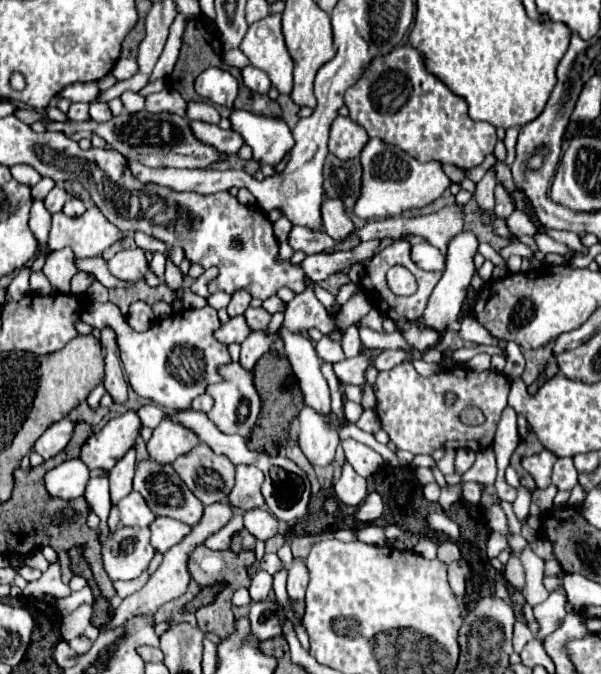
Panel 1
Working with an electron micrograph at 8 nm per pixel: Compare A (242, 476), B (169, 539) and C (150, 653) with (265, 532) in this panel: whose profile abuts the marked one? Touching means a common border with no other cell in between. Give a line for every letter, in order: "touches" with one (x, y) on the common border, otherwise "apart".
A: touches (254, 508)
B: apart
C: apart

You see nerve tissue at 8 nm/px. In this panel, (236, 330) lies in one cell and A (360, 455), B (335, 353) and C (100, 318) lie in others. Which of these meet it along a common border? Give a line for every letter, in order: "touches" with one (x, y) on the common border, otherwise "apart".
A: apart
B: apart
C: touches (216, 338)

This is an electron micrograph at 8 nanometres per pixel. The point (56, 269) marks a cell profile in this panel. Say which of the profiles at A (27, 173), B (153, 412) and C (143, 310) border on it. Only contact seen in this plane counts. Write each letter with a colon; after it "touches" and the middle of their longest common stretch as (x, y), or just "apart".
A: apart
B: apart
C: apart

